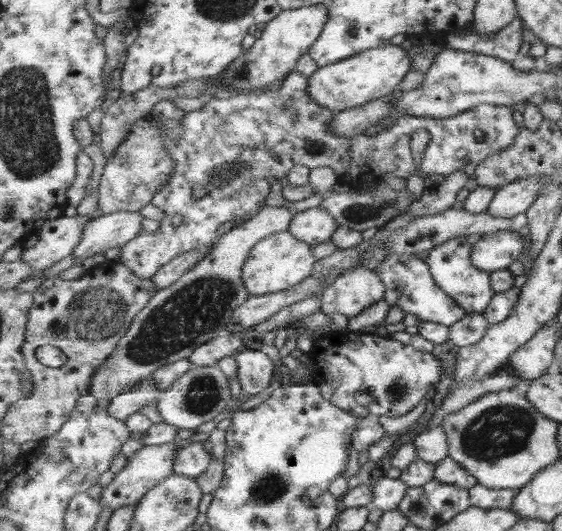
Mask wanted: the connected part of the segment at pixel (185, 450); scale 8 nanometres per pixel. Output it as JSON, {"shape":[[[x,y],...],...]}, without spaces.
{"shape":[[[192,442],[178,451],[173,473],[197,478],[204,471],[208,471],[210,463],[212,463],[211,451],[206,451],[202,442]]]}

